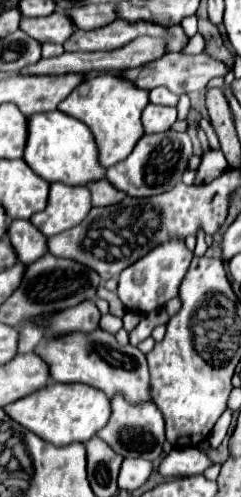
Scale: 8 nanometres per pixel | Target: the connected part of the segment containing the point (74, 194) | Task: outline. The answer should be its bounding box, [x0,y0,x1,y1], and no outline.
[31,182,91,238]

